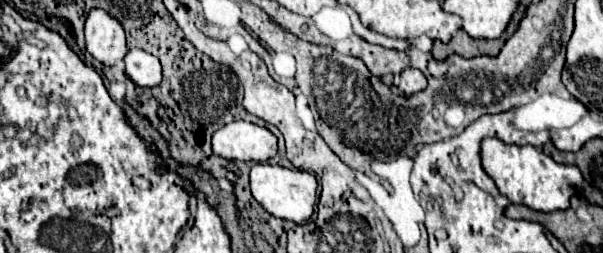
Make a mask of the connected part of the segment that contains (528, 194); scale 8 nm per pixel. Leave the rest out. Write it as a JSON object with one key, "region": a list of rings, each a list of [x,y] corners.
{"region":[[[484,138],[480,144],[480,158],[484,172],[512,204],[524,204],[542,212],[566,210],[570,208],[570,196],[582,192],[584,178],[576,166],[558,164],[534,146],[516,146],[504,144],[498,138]]]}

